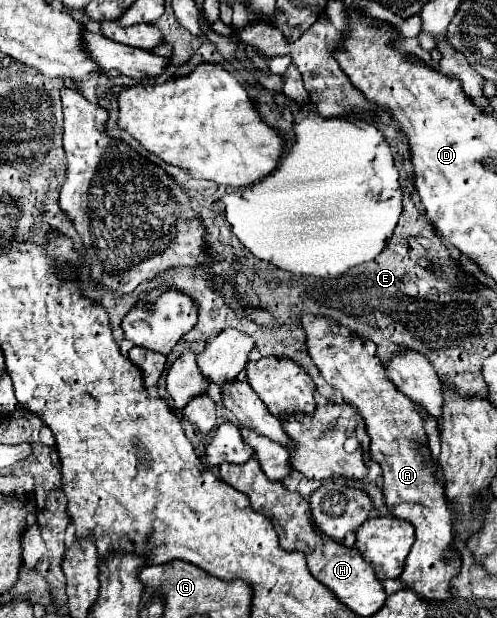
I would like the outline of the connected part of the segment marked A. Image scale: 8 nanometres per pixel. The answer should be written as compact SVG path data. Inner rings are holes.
M303 315L301 325L307 333L307 351L323 379L341 391L345 403L353 405L365 421L365 429L371 439L369 455L383 469L383 495L389 511L415 527L415 543L399 581L423 601L453 599L451 579L461 571L461 555L453 549L453 523L443 481L435 475L437 465L433 461L425 461L417 453L417 445L427 443L423 419L405 393L387 379L385 367L375 355L373 341L359 337L329 317Z

